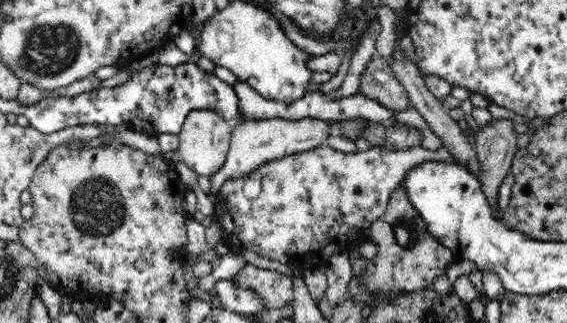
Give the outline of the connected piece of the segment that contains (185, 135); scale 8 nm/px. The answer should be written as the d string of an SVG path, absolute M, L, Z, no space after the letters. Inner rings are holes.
M206 109L190 111L184 120L182 129L177 133L179 150L184 163L198 175L206 175L206 177L220 171L228 155L232 129L233 124L224 120L215 111Z

